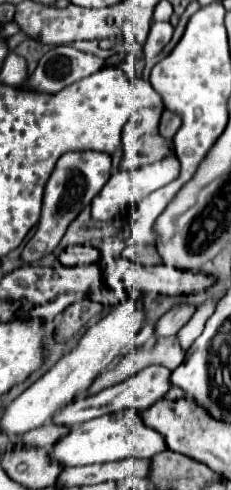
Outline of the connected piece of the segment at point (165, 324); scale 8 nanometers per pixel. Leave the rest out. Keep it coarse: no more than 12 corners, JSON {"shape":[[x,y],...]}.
{"shape":[[178,305],[156,323],[154,337],[172,337],[194,313]]}

